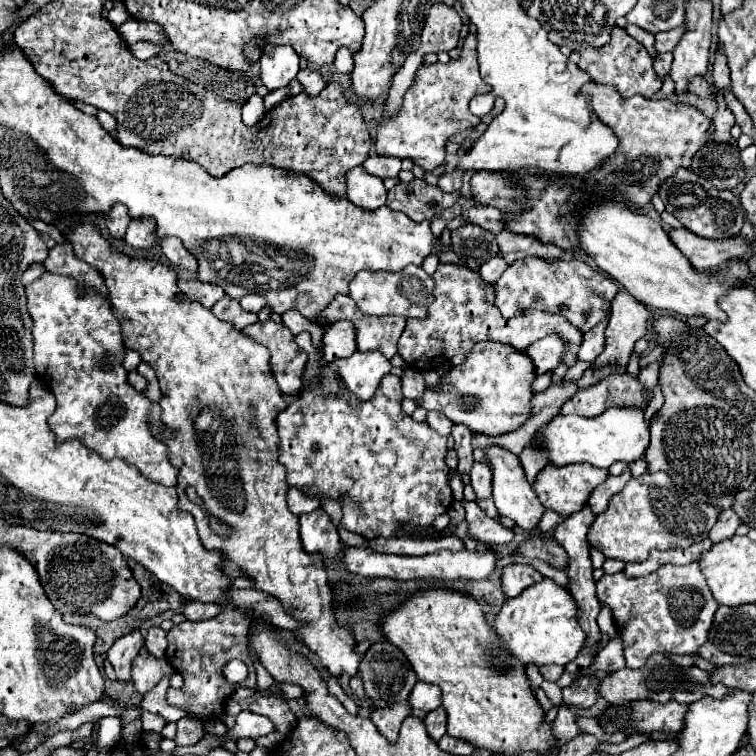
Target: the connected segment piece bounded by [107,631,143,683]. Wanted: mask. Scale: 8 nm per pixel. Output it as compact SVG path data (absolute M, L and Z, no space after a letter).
M135 631L135 633L129 633L129 635L117 639L113 643L113 649L107 651L107 659L115 667L117 681L121 681L121 683L131 681L131 663L137 657L141 647L143 647L143 639L141 639L139 631Z

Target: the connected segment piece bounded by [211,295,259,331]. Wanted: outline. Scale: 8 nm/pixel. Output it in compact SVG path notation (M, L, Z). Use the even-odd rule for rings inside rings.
M223 295L223 299L217 301L215 307L213 307L211 311L213 311L221 321L229 321L229 323L233 323L239 331L241 331L243 327L253 325L253 323L259 321L255 313L243 311L241 305L239 305L239 301L233 299L233 297L227 297L227 295Z

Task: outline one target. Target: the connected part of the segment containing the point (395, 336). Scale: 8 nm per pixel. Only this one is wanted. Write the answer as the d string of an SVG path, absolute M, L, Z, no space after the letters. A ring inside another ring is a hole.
M353 301L353 309L345 309L345 317L357 327L357 349L359 351L379 351L387 359L397 353L397 341L407 325L405 317L366 316L358 310Z

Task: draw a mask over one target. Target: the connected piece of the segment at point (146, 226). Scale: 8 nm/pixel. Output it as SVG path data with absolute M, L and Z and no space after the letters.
M143 217L143 221L131 221L129 229L125 233L125 241L135 249L151 247L155 241L153 221L149 221L149 217Z

